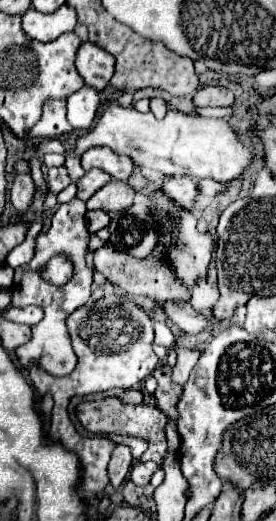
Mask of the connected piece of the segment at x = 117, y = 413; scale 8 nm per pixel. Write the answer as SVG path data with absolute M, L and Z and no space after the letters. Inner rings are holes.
M102 398L102 400L92 400L92 402L80 402L76 406L76 416L78 422L92 434L126 434L126 436L136 436L136 438L144 438L148 442L146 452L142 454L142 460L148 462L156 462L158 468L162 468L166 452L168 452L168 444L166 444L166 434L164 434L164 426L166 426L166 416L162 414L162 410L154 404L126 404L120 398Z

